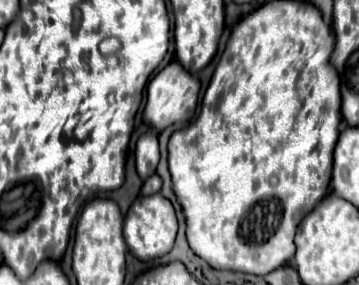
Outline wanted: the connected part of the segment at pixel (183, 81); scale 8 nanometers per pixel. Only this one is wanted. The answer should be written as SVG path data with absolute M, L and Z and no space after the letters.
M172 60L164 70L160 70L146 88L146 108L144 108L144 120L152 124L156 130L164 130L170 124L176 122L188 122L198 104L198 92L200 92L200 80L186 72L180 62Z

